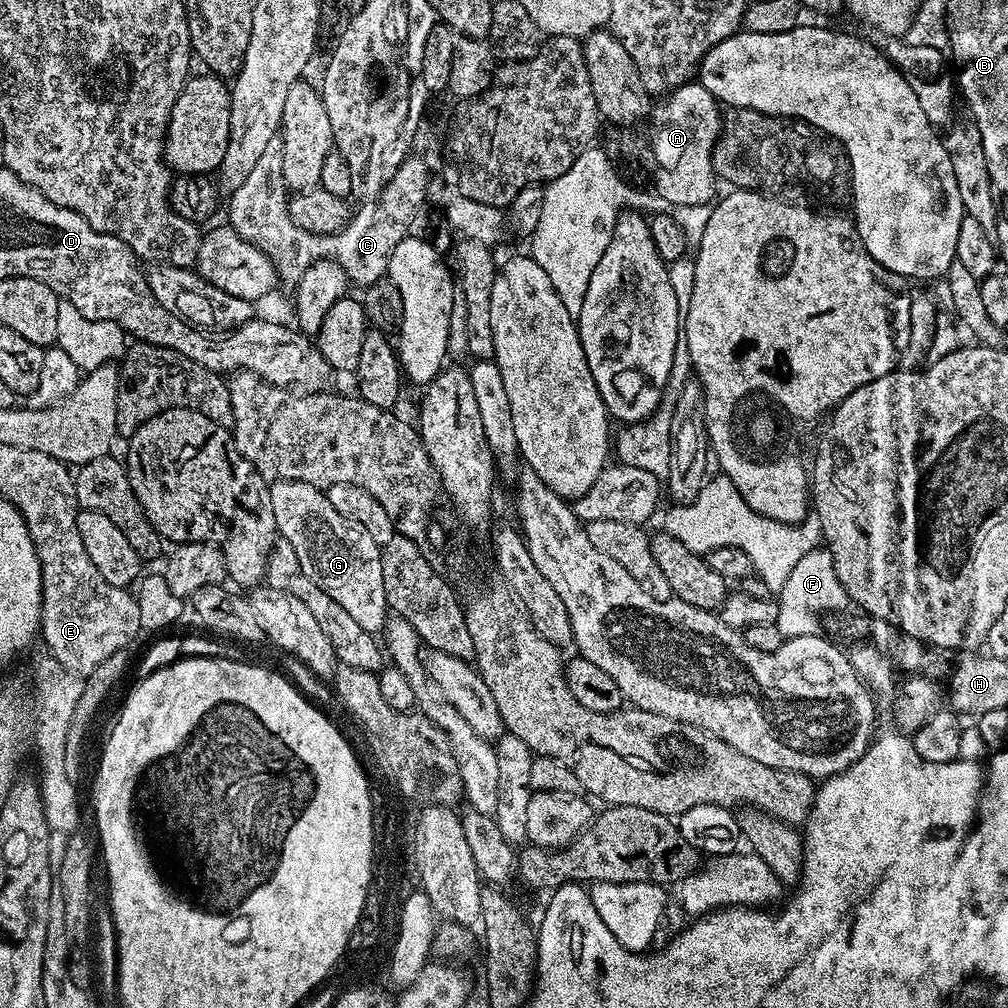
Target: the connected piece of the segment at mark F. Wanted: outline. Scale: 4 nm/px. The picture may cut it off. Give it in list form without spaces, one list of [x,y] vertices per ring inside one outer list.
[[[826,546],[810,550],[809,554],[796,563],[778,590],[776,601],[779,608],[775,624],[784,639],[817,635],[821,629],[820,612],[834,612],[849,605],[845,588],[835,573],[833,555]]]

